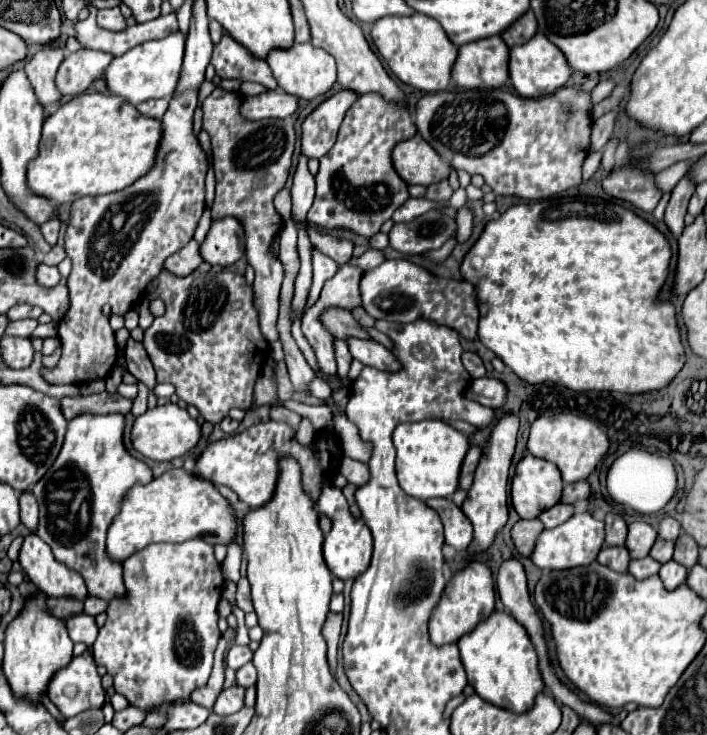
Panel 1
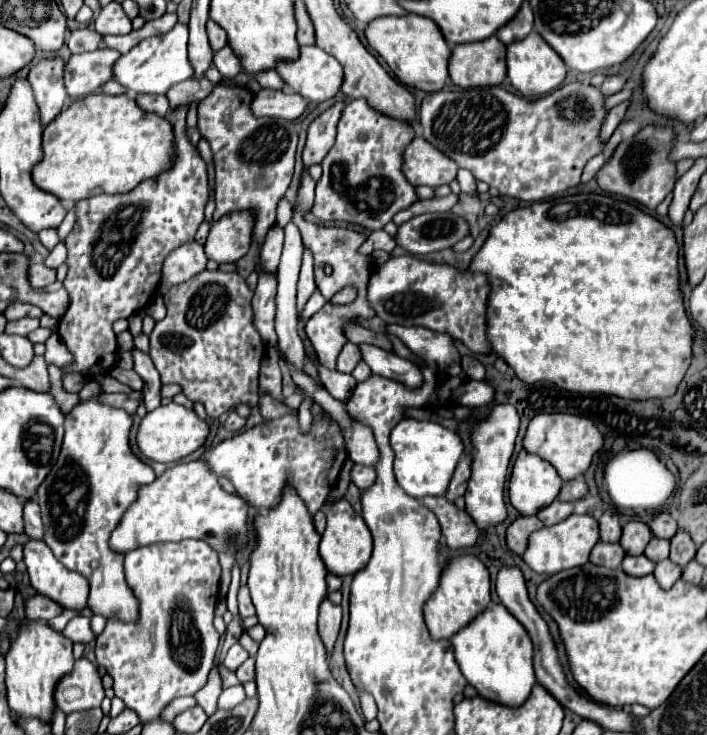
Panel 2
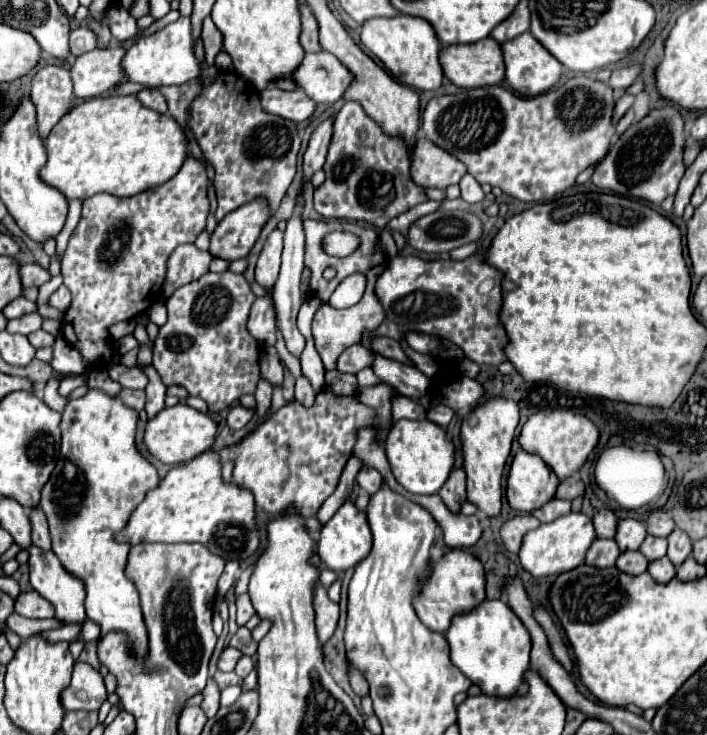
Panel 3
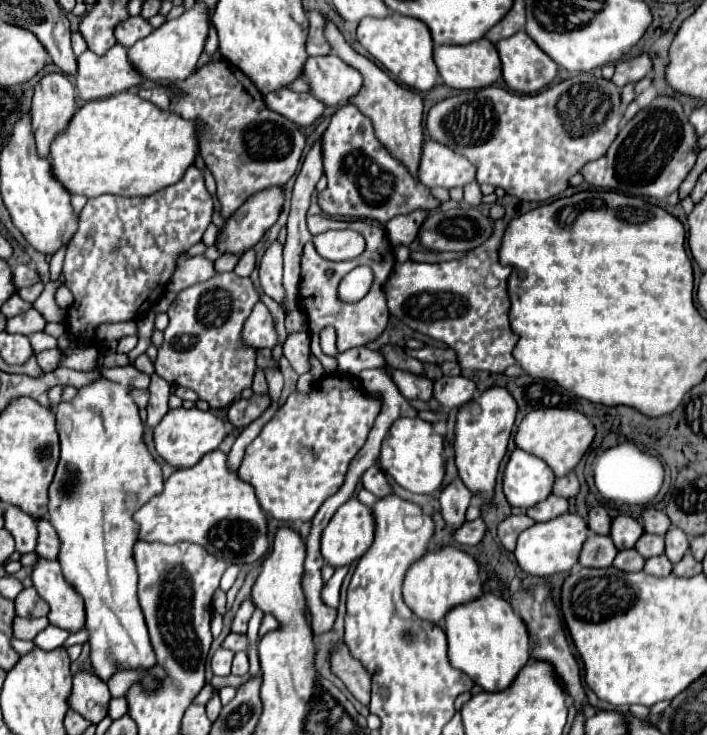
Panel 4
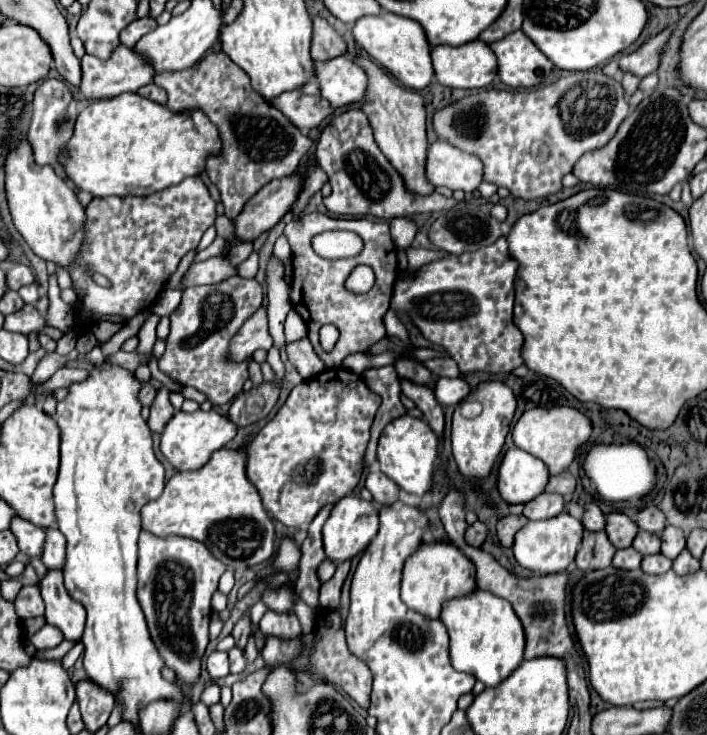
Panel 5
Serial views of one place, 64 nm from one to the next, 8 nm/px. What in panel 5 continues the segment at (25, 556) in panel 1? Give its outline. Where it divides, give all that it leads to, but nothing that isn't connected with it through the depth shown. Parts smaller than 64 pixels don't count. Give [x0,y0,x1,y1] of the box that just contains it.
[38,568,84,642]

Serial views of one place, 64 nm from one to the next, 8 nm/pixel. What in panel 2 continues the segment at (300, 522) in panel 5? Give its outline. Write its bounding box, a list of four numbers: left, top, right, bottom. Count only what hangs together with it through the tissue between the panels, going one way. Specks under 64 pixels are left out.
[206,414,348,514]

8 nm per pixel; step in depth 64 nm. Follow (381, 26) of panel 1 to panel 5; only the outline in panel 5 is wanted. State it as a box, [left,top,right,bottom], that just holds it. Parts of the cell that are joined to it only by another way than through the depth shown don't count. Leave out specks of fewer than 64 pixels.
[354,12,434,90]

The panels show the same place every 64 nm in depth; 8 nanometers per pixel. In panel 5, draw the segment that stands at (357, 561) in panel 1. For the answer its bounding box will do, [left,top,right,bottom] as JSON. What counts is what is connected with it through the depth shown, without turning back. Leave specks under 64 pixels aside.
[322,494,378,564]

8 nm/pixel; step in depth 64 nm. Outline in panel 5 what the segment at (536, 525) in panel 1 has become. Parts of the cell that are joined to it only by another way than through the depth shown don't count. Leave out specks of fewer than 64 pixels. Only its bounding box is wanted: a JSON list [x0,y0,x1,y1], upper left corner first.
[498,516,528,548]

